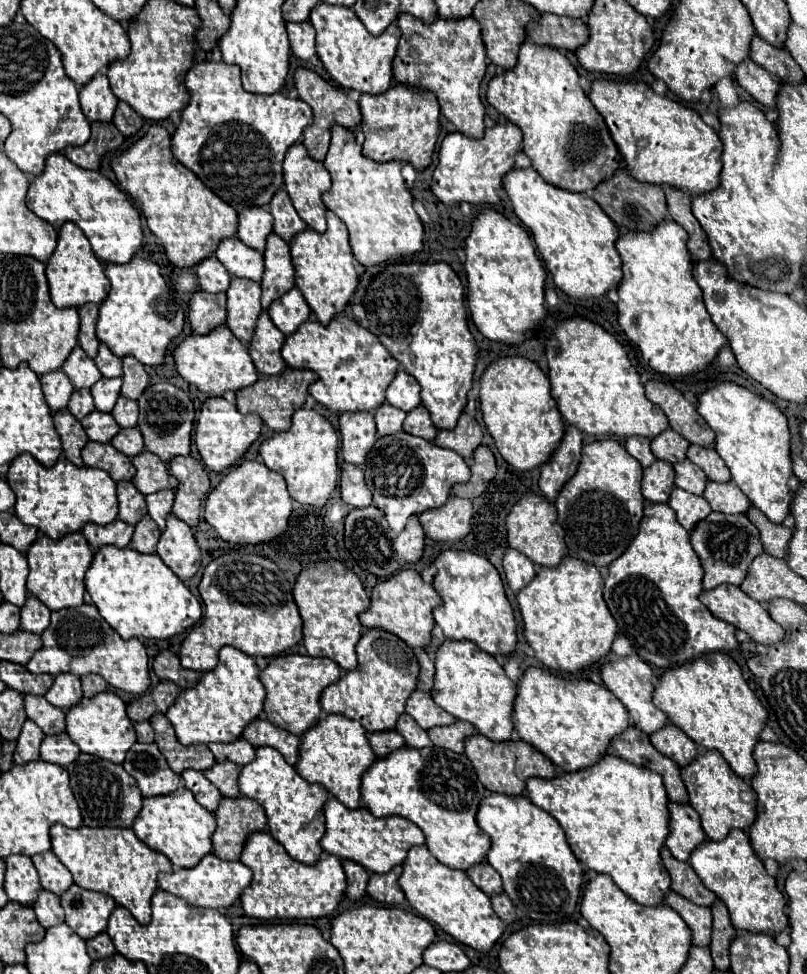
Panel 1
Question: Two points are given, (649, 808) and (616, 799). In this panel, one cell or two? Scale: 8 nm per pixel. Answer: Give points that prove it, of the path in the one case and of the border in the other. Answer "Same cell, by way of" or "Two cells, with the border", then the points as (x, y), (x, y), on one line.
Same cell, by way of (639, 800)

